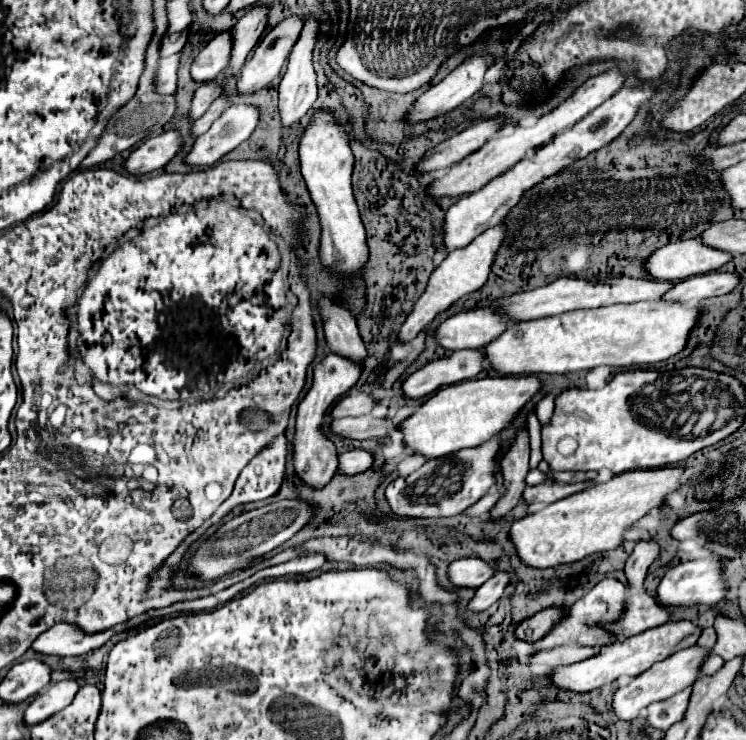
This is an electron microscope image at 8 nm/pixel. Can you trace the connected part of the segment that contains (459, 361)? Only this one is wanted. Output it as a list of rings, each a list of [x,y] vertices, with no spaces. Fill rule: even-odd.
[[[458,350],[448,358],[434,360],[402,382],[406,398],[424,398],[442,386],[474,378],[484,368],[482,350]]]

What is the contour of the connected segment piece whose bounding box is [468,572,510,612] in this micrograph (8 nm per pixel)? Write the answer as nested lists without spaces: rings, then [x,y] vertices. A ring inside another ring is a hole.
[[[504,572],[492,576],[488,582],[484,582],[484,584],[476,590],[474,598],[468,602],[468,610],[470,610],[470,612],[482,612],[482,610],[486,610],[488,606],[492,606],[492,604],[502,596],[504,586],[508,584],[508,580],[510,580],[510,576],[504,574]]]

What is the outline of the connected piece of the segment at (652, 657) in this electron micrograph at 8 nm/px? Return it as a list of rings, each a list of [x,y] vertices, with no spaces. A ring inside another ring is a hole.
[[[686,620],[666,622],[662,626],[646,630],[642,634],[632,636],[632,638],[616,640],[616,642],[612,642],[612,646],[602,646],[594,656],[590,656],[582,662],[576,662],[576,664],[570,664],[570,666],[556,666],[554,670],[550,670],[546,674],[546,678],[550,680],[552,686],[556,686],[560,690],[590,692],[590,690],[596,690],[604,684],[612,684],[620,676],[638,676],[640,672],[648,670],[652,664],[668,658],[670,654],[694,646],[700,632],[702,630],[698,626],[694,626],[692,622],[686,622]]]

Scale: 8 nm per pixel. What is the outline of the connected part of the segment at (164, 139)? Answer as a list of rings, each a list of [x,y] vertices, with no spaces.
[[[168,130],[154,138],[144,140],[138,144],[130,156],[124,160],[122,168],[132,176],[142,176],[154,170],[162,170],[164,164],[176,156],[176,152],[182,148],[182,138],[178,132]]]

